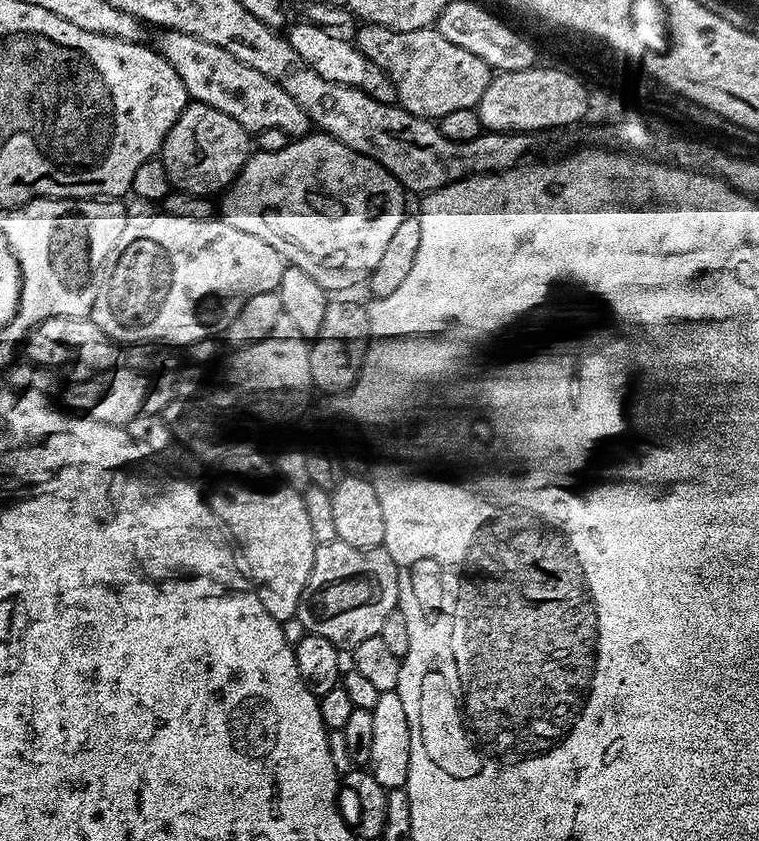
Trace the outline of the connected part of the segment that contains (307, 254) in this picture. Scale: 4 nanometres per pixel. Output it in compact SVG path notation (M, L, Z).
M312 135L293 139L282 150L253 151L223 197L222 216L230 226L274 246L291 267L306 270L318 286L340 294L343 288L363 285L374 266L378 266L394 229L406 215L406 192L378 162L350 150L333 136Z

